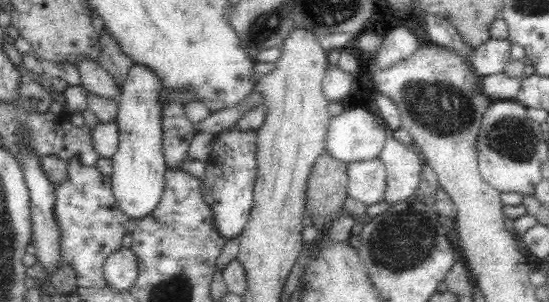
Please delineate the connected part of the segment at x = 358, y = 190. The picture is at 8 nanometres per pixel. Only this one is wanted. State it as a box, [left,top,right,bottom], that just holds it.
[347,158,387,205]

